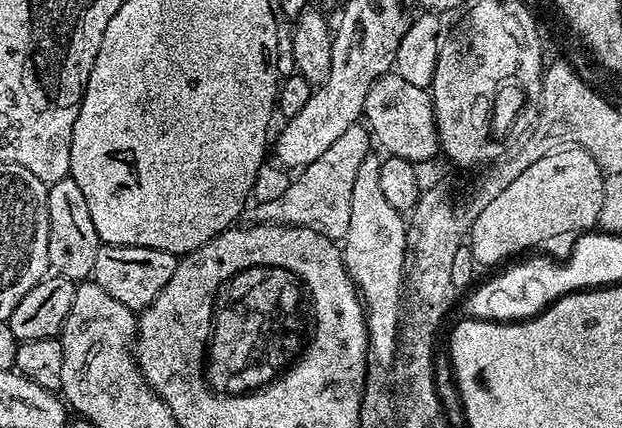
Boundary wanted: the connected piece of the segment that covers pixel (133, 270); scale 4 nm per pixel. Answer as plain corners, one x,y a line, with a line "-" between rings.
99,245
96,252
96,264
92,280
108,296
120,300
129,310
141,312
160,296
164,284
172,280
172,272
176,272
178,258
173,254
157,250
156,248
144,248
143,246
108,246

